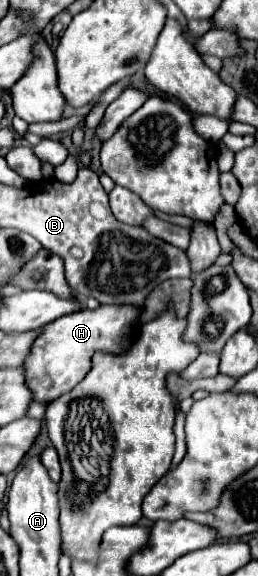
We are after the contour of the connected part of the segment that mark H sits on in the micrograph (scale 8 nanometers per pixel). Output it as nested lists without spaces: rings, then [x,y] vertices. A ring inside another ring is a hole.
[[[100,305],[98,309],[80,309],[70,315],[62,315],[42,327],[24,361],[24,377],[34,401],[50,403],[58,395],[64,395],[74,385],[78,385],[86,371],[90,371],[90,359],[94,351],[122,351],[128,343],[136,317],[138,307]]]

